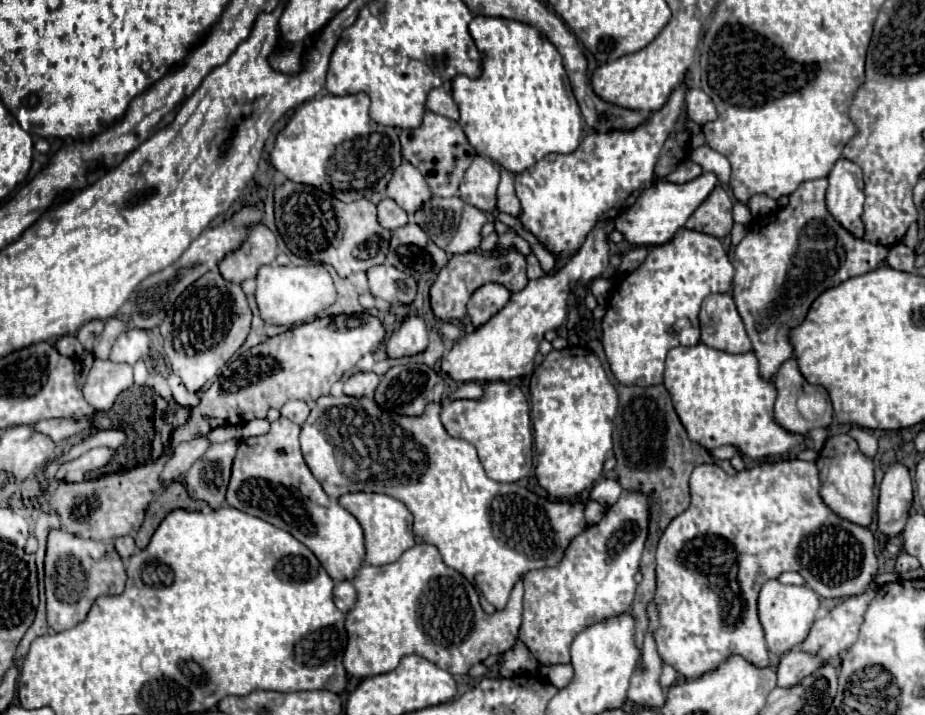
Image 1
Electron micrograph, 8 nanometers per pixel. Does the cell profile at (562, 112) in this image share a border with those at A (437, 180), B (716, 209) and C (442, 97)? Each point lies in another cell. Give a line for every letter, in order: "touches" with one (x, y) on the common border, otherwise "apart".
A: touches (465, 137)
B: apart
C: touches (454, 100)

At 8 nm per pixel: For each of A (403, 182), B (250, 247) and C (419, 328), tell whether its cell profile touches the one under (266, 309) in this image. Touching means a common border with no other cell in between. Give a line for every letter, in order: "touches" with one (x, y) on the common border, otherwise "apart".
A: apart
B: touches (262, 266)
C: apart

